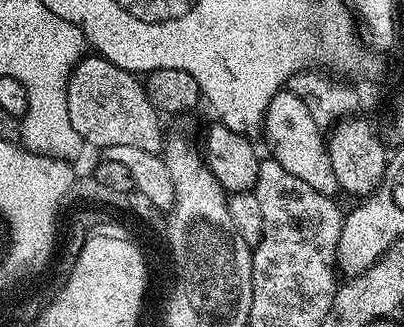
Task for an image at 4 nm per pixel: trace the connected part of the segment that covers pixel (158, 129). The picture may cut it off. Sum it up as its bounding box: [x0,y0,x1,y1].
[66,52,163,154]

